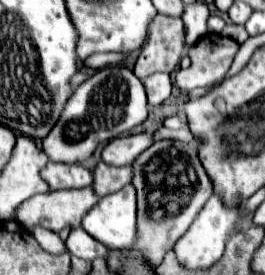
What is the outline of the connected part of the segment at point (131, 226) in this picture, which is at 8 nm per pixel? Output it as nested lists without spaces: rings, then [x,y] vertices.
[[[124,186],[116,194],[108,194],[96,202],[96,208],[90,208],[82,220],[84,230],[102,242],[108,250],[128,250],[136,240],[136,190],[134,186]]]

